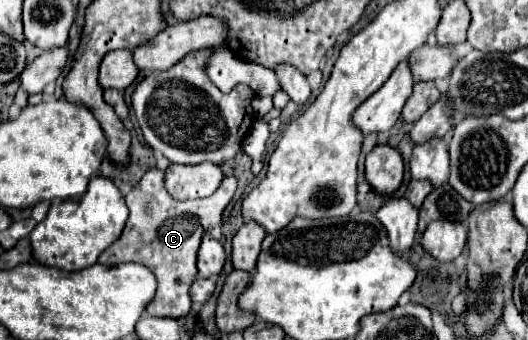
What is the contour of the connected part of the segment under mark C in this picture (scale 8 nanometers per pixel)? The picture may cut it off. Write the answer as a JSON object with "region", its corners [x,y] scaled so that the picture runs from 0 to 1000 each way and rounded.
{"region":[[[282,497],[244,562],[244,574],[237,574],[248,632],[229,697],[188,750],[188,774],[271,774],[297,815],[297,862],[294,879],[286,879],[286,891],[278,897],[278,921],[290,932],[324,938],[350,932],[362,903],[358,844],[373,815],[369,768],[381,697],[392,674],[419,662],[419,626],[445,574],[445,556],[449,521],[426,515],[415,556],[400,579],[335,591],[324,585],[309,550],[309,503]]]}

